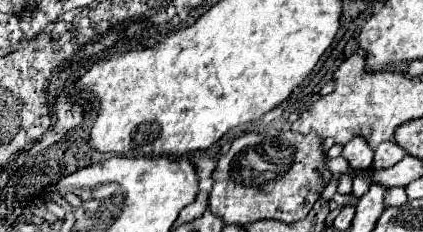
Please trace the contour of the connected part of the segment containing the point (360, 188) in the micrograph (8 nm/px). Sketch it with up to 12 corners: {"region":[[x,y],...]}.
{"region":[[372,168],[352,170],[352,194],[360,198],[372,182]]}

